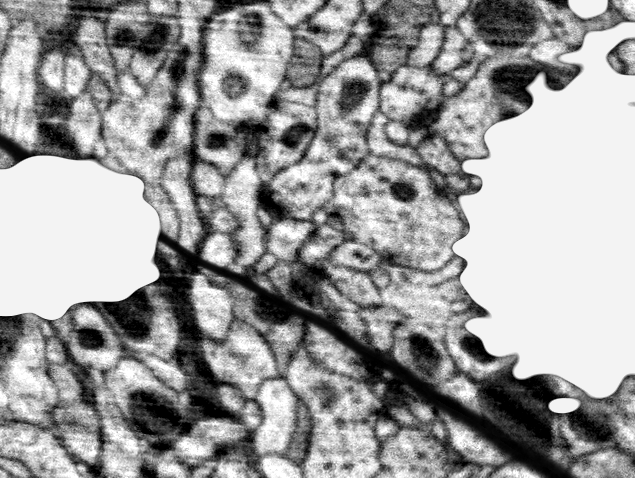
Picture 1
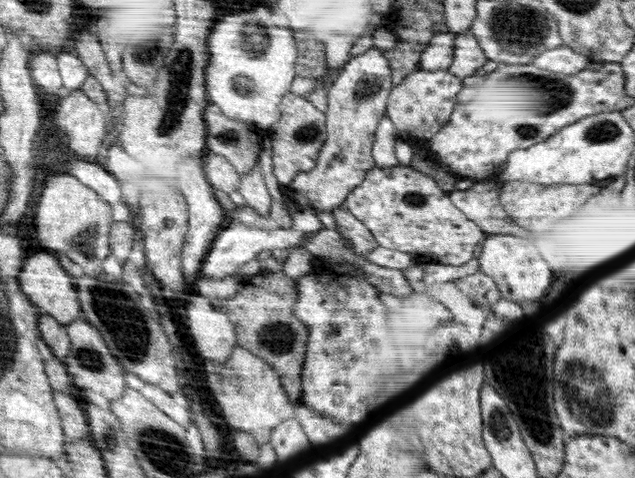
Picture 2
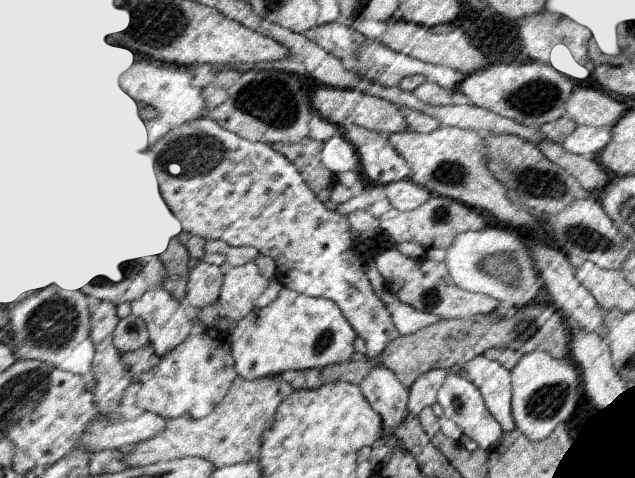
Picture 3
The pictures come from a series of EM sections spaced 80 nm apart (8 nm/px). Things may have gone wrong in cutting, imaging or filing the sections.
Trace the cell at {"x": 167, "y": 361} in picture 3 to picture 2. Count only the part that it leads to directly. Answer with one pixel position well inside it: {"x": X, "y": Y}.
{"x": 516, "y": 266}

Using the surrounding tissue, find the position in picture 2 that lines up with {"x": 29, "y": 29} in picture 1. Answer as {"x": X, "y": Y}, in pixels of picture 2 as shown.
{"x": 21, "y": 28}

